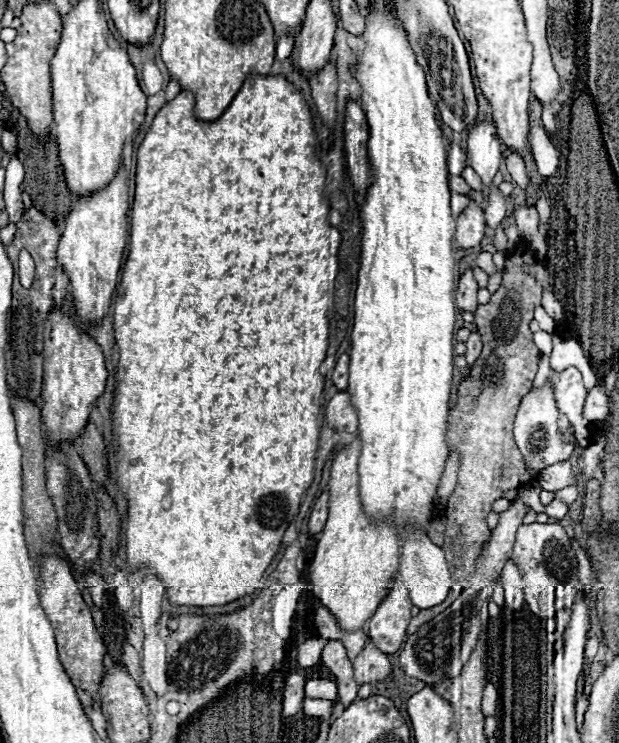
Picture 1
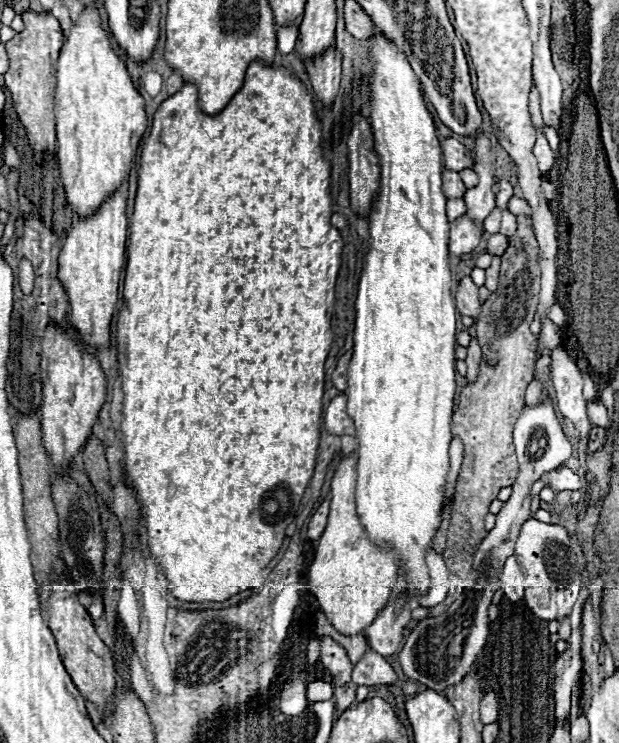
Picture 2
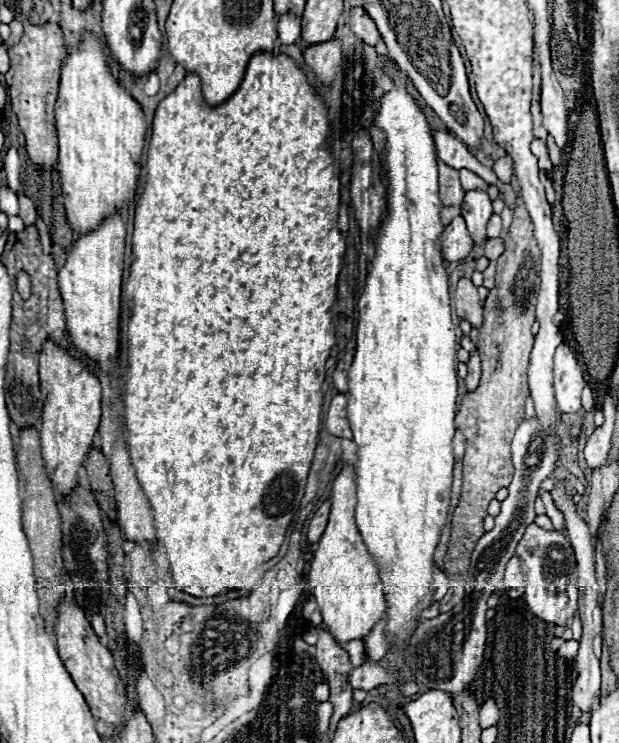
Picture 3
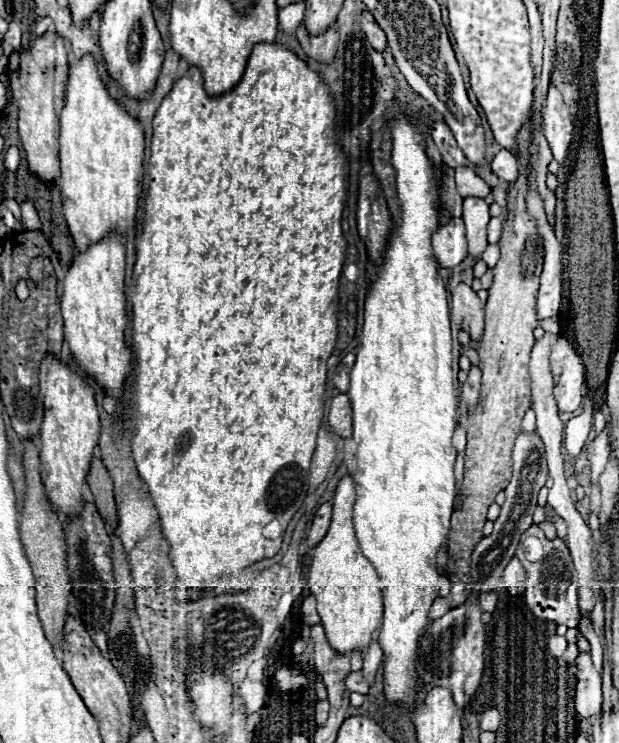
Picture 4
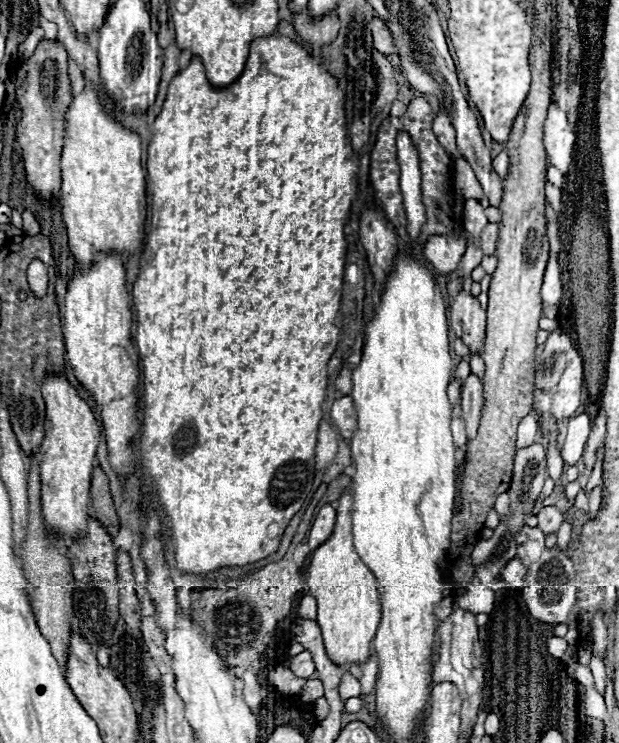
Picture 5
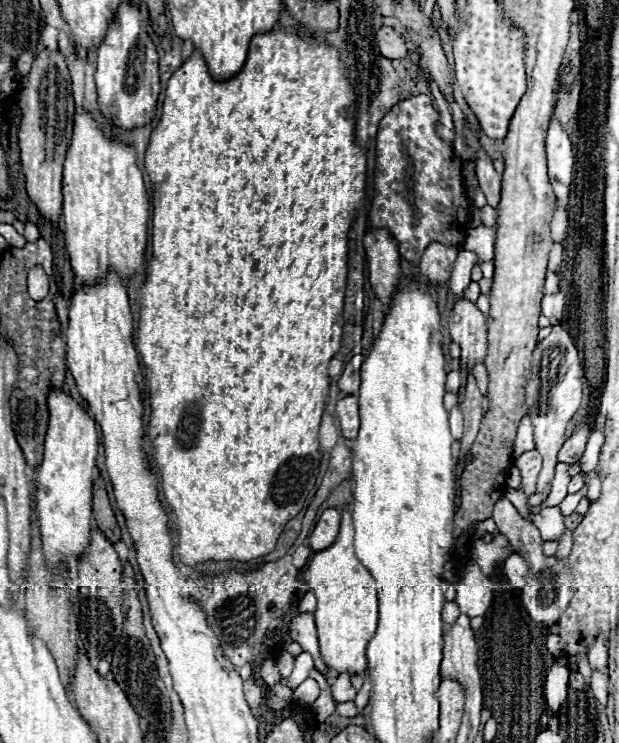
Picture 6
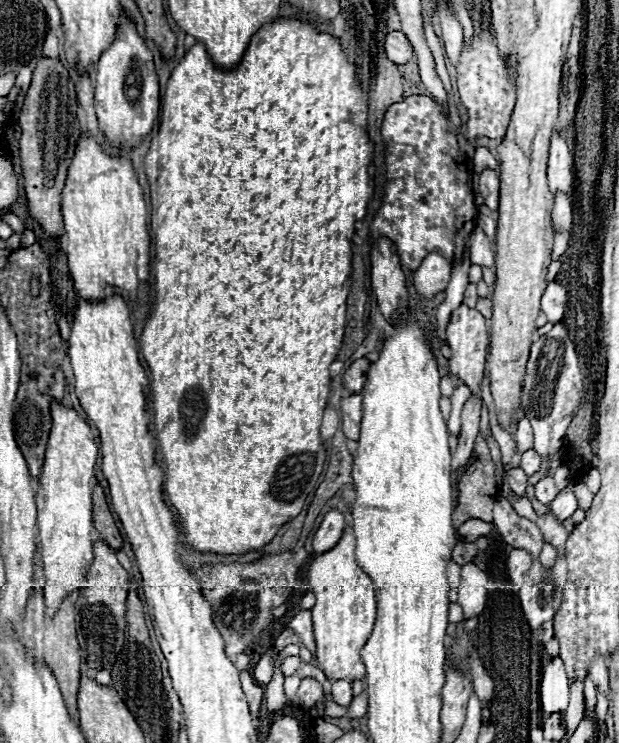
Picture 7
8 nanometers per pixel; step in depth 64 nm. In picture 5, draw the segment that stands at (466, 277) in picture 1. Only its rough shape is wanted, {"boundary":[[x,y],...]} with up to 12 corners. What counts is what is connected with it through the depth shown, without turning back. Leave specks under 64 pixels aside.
{"boundary":[[468,290],[450,306],[450,328],[482,352],[486,312]]}

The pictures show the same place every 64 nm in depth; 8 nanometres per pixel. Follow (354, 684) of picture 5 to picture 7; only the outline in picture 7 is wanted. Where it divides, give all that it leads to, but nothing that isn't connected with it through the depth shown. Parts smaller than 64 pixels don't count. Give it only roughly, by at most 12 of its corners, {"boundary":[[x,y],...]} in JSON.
{"boundary":[[348,680],[332,684],[332,698],[348,706],[354,698]]}

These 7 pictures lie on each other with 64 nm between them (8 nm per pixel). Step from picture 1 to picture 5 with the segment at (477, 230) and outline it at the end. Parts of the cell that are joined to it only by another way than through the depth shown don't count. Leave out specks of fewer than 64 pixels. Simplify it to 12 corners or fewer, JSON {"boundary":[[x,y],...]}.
{"boundary":[[466,232],[430,236],[424,258],[436,274],[456,270]]}

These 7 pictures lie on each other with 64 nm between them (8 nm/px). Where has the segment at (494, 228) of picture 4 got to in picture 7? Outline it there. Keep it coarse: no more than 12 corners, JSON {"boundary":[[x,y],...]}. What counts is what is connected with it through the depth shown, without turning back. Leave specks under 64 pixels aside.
{"boundary":[[482,228],[470,234],[472,264],[494,266],[494,250]]}

